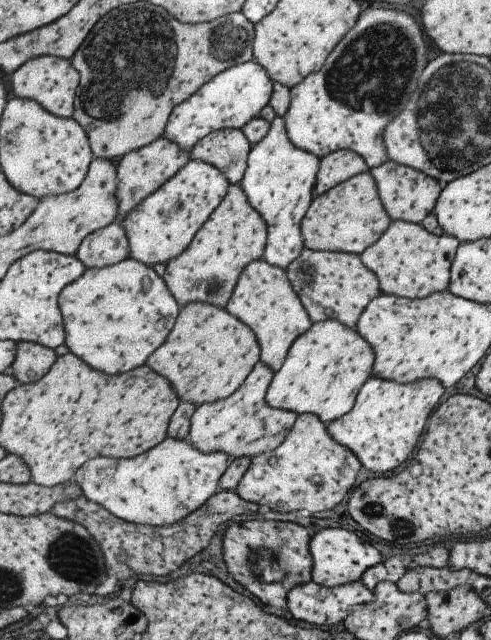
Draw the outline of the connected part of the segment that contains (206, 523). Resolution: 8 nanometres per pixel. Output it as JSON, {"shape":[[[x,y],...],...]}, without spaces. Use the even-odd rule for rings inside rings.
{"shape":[[[218,490],[200,508],[197,508],[184,520],[162,526],[162,528],[150,528],[150,526],[134,526],[130,522],[124,522],[116,516],[112,516],[103,506],[90,502],[86,497],[78,497],[69,501],[59,502],[50,512],[63,519],[68,519],[82,526],[98,542],[105,556],[105,565],[109,576],[117,580],[130,578],[136,574],[152,574],[152,576],[166,576],[180,566],[194,558],[194,554],[202,552],[210,544],[212,536],[224,522],[230,522],[234,516],[252,514],[259,508],[259,504],[244,500],[236,491]],[[136,534],[136,536],[134,536]],[[160,546],[160,548],[158,548]],[[144,548],[144,552],[140,552]]]}

